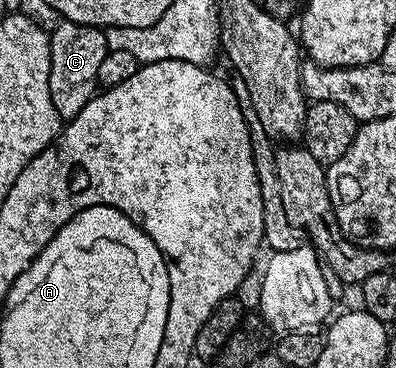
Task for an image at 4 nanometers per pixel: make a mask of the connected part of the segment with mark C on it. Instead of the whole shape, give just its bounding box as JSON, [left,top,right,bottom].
[50,19,110,121]

